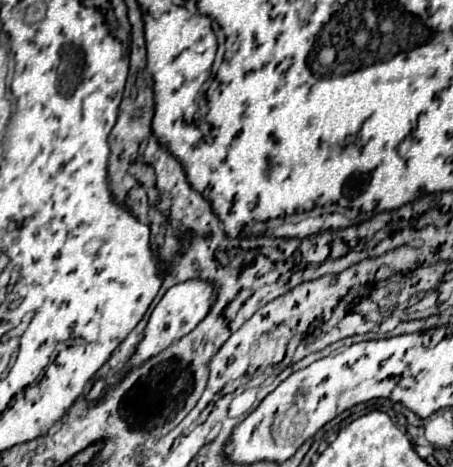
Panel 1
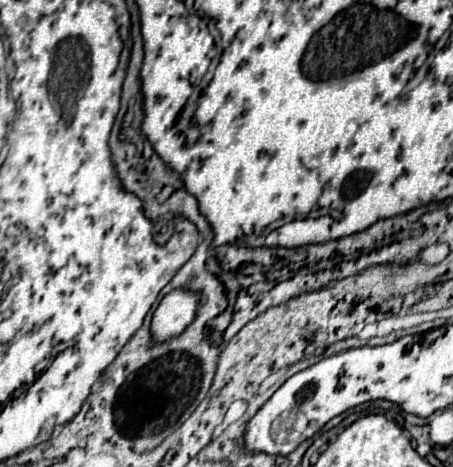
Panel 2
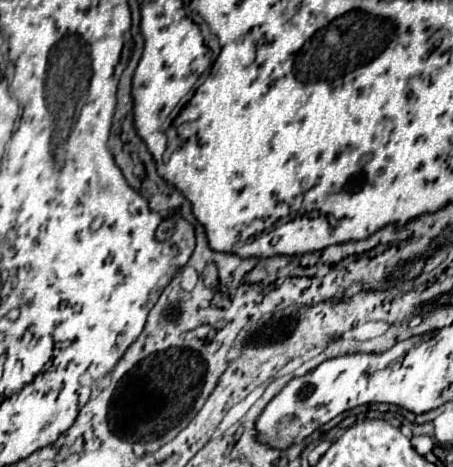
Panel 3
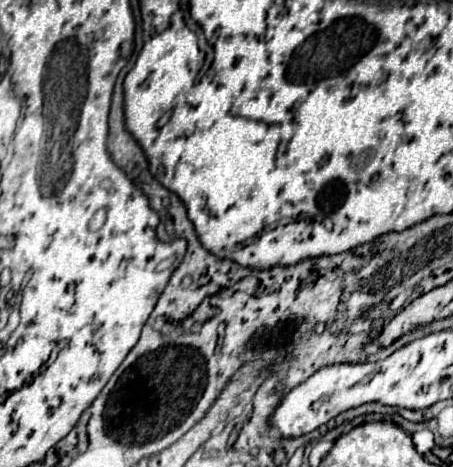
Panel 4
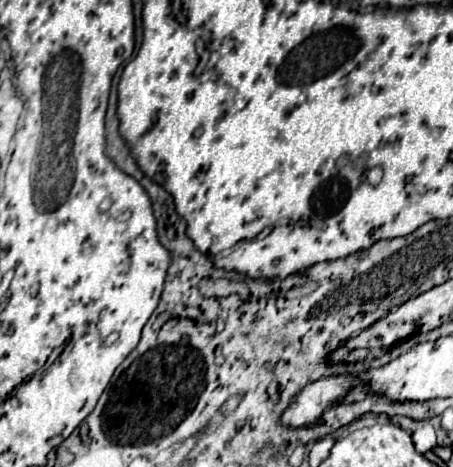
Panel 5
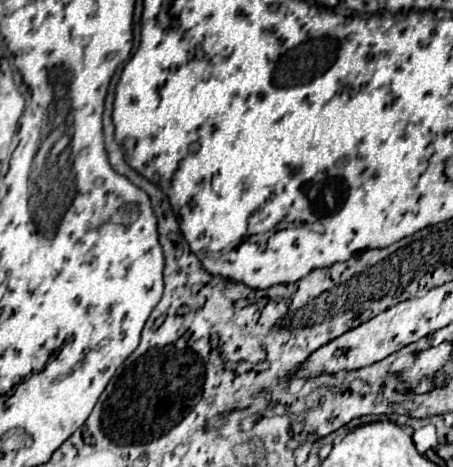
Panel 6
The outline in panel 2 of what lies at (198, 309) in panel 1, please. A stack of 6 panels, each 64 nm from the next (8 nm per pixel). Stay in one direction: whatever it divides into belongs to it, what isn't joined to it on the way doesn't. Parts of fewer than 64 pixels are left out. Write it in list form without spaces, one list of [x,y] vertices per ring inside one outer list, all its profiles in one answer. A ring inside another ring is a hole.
[[[174,290],[168,296],[164,296],[152,320],[154,340],[164,342],[172,336],[178,336],[194,320],[196,306],[198,294],[190,290]]]

